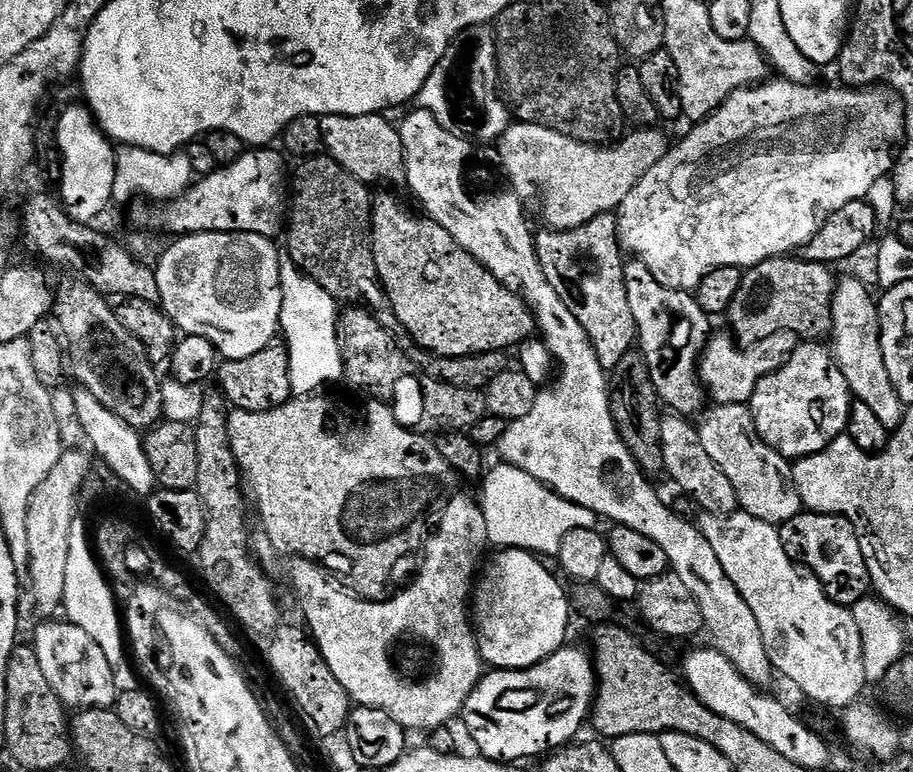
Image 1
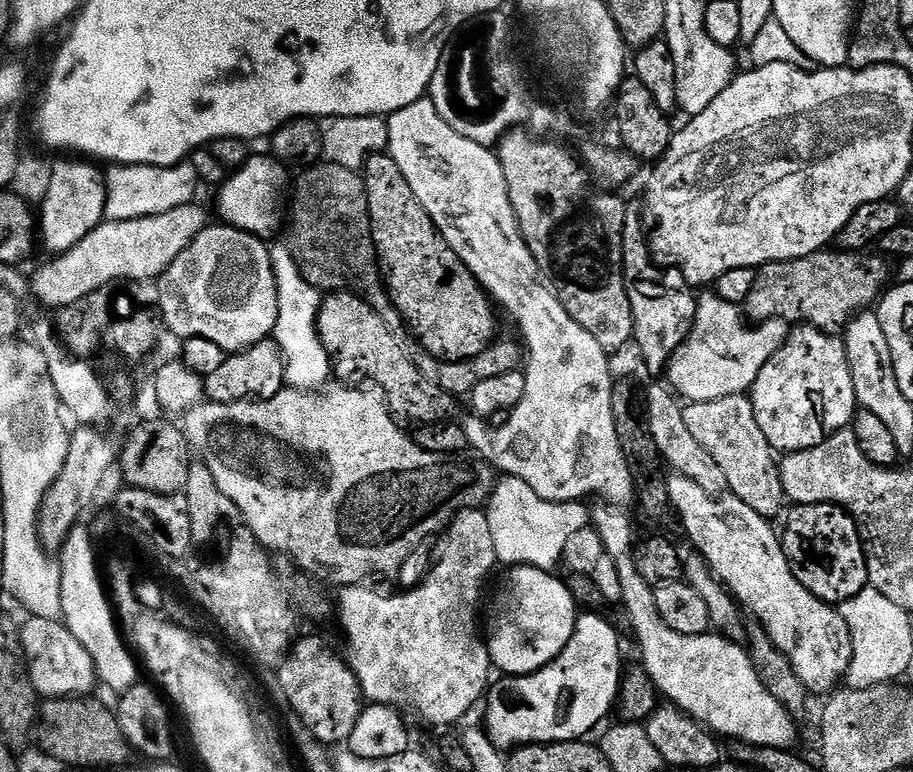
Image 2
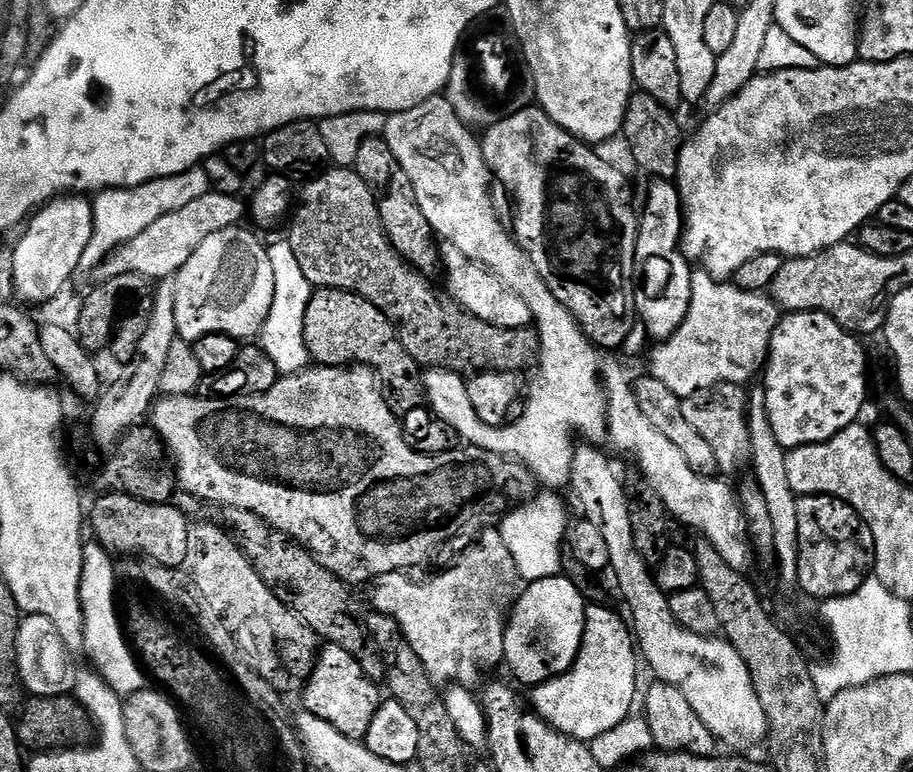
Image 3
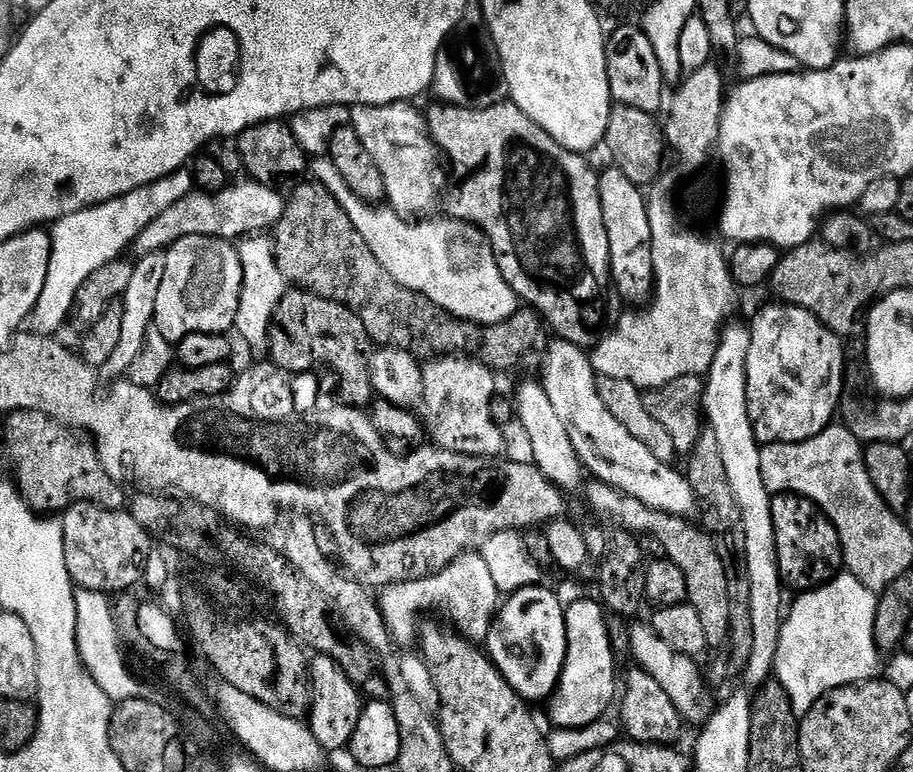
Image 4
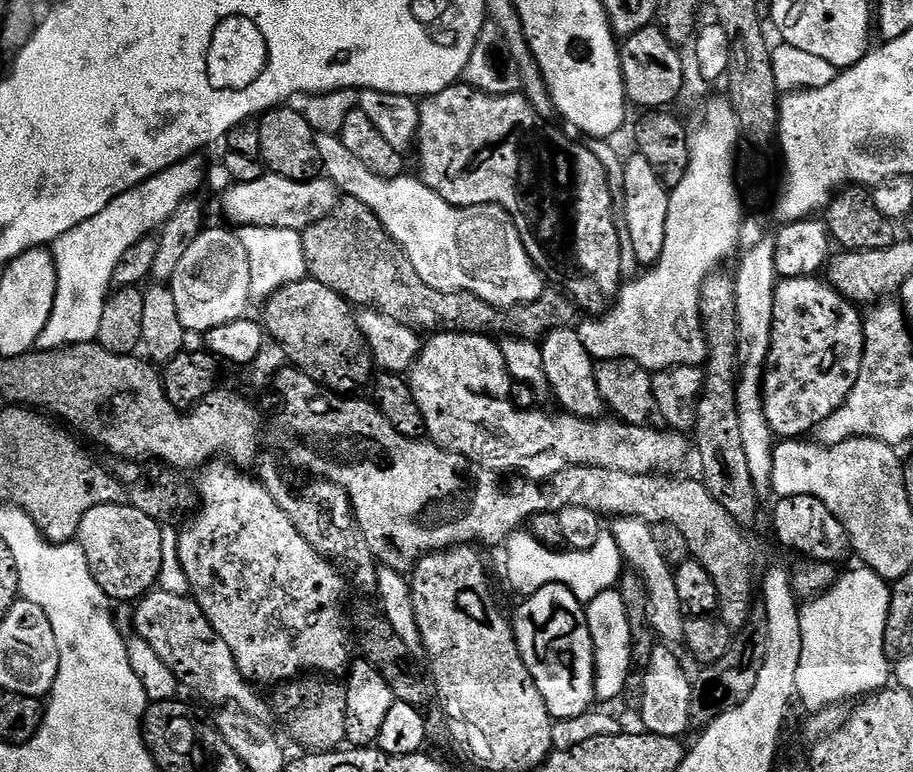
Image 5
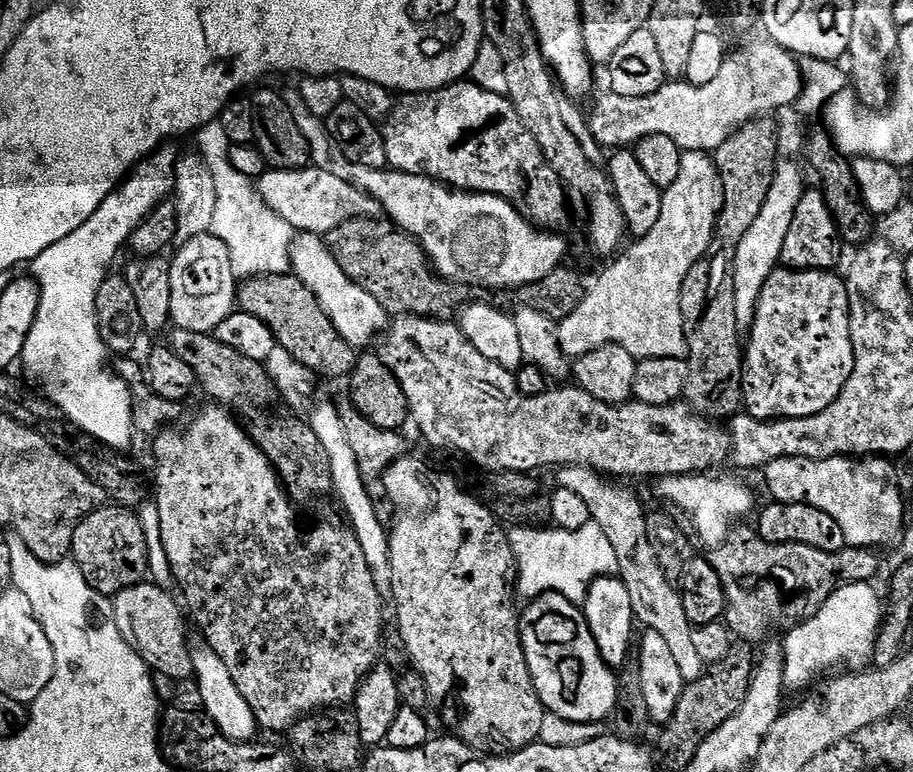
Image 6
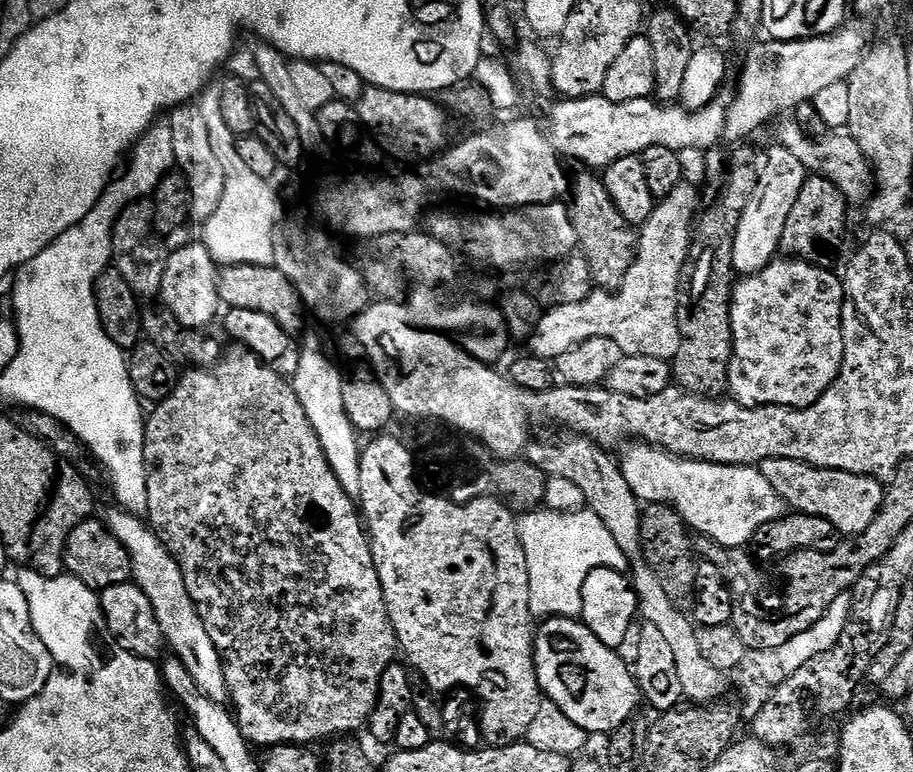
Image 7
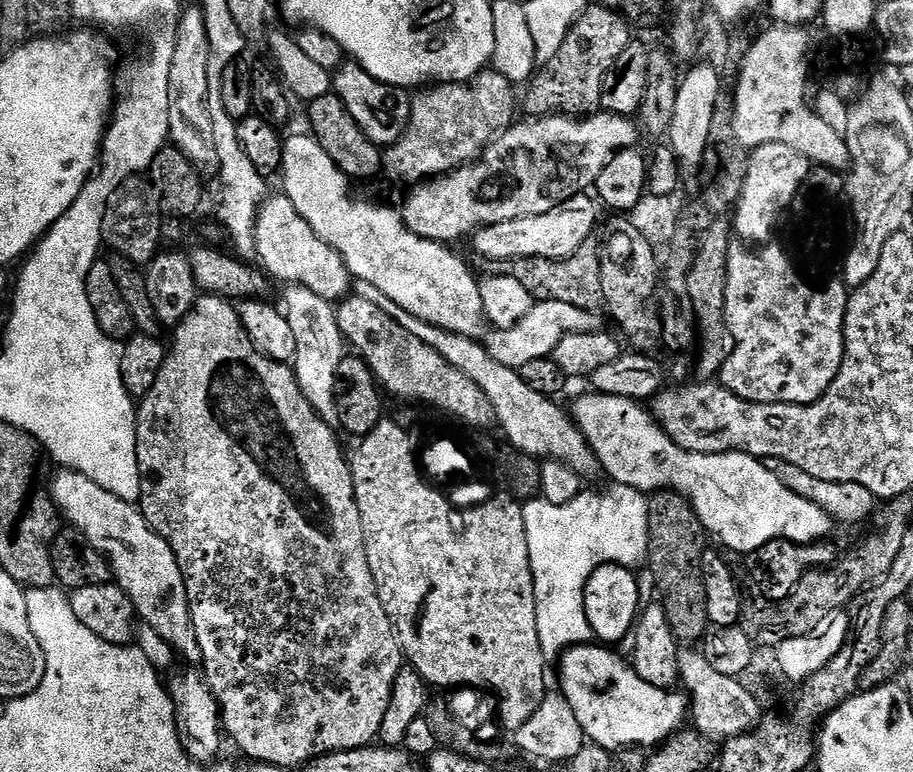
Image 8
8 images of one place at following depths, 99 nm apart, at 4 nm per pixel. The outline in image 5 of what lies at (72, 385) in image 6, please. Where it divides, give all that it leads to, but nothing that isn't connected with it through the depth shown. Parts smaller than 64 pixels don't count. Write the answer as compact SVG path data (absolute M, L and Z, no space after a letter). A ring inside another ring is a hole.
M200 154L189 156L187 160L126 190L114 198L114 202L110 202L102 214L94 214L94 218L82 222L55 240L50 251L56 263L56 297L50 322L46 322L46 330L42 330L40 335L41 349L59 350L97 339L104 302L110 295L112 275L118 262L122 262L122 254L126 254L134 242L163 228L184 200L193 199L196 191L205 187L206 163L202 157Z

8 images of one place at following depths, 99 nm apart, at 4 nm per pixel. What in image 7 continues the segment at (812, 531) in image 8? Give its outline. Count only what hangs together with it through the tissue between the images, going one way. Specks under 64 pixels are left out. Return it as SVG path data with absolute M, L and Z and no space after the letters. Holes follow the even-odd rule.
M643 442L629 443L623 452L624 457L618 460L620 470L640 502L670 506L693 533L701 532L706 539L721 544L724 550L751 545L759 528L785 515L784 499L766 482L759 467L685 460Z

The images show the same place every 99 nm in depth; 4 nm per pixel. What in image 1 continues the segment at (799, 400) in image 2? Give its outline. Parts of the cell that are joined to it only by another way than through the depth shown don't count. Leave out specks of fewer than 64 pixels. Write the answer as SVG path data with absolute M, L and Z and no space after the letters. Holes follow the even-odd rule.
M801 342L787 363L774 374L766 374L766 378L758 382L750 407L754 426L758 426L761 438L789 462L795 462L804 456L818 454L824 448L830 447L838 437L845 435L853 403L852 391L846 378L842 378L842 370L832 354L831 347L820 342Z

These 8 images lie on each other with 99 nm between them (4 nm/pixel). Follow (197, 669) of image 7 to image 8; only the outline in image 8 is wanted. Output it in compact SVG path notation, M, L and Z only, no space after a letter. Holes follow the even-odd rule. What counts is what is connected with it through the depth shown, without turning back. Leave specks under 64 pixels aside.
M60 470L60 473L53 478L52 484L50 480L50 491L52 501L60 509L61 517L67 523L69 520L72 523L69 525L83 534L84 542L94 550L98 550L108 560L108 565L112 568L112 580L129 596L135 608L135 615L143 623L154 626L154 630L158 630L158 634L162 634L162 638L170 642L177 657L184 659L185 656L188 660L199 661L201 659L200 647L198 638L194 634L194 622L190 618L186 582L182 578L178 558L174 558L174 550L170 550L167 542L146 522L139 507L131 499L103 488L100 482L90 482L86 474L75 470Z

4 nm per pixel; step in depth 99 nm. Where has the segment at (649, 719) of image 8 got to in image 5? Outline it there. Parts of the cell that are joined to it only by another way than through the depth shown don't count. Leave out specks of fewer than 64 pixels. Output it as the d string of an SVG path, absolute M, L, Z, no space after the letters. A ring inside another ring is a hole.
M561 584L542 586L525 600L528 601L514 615L522 662L530 670L553 721L581 716L596 700L596 647L588 629L585 605Z

